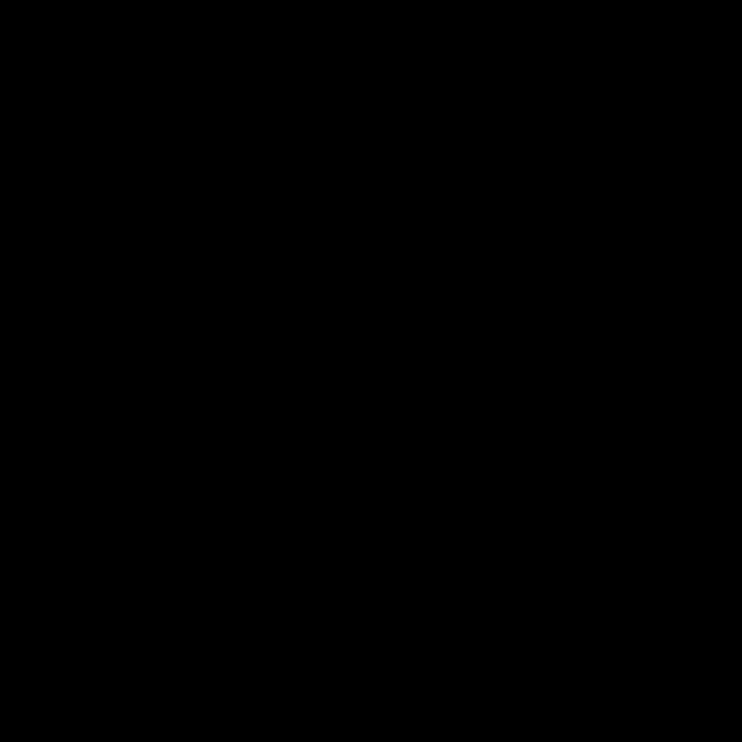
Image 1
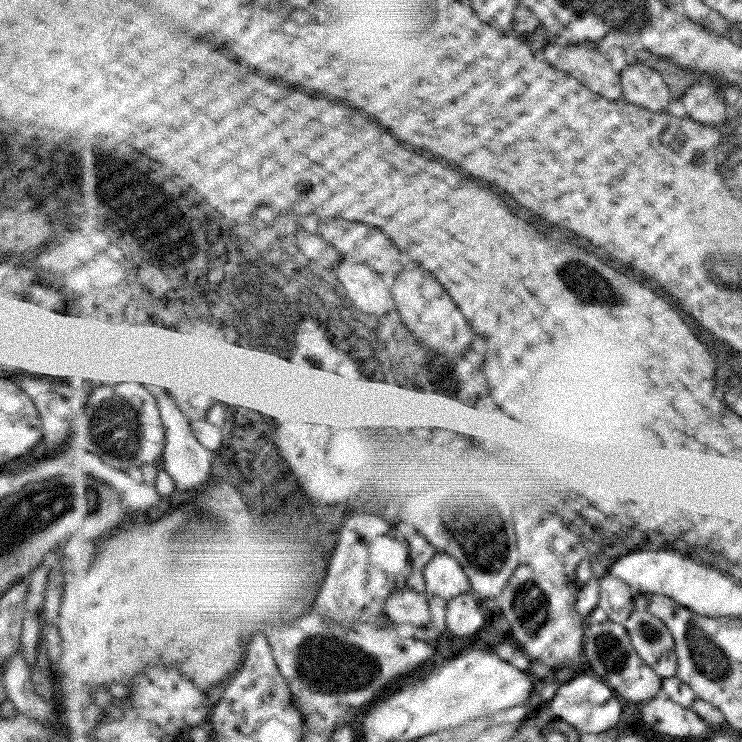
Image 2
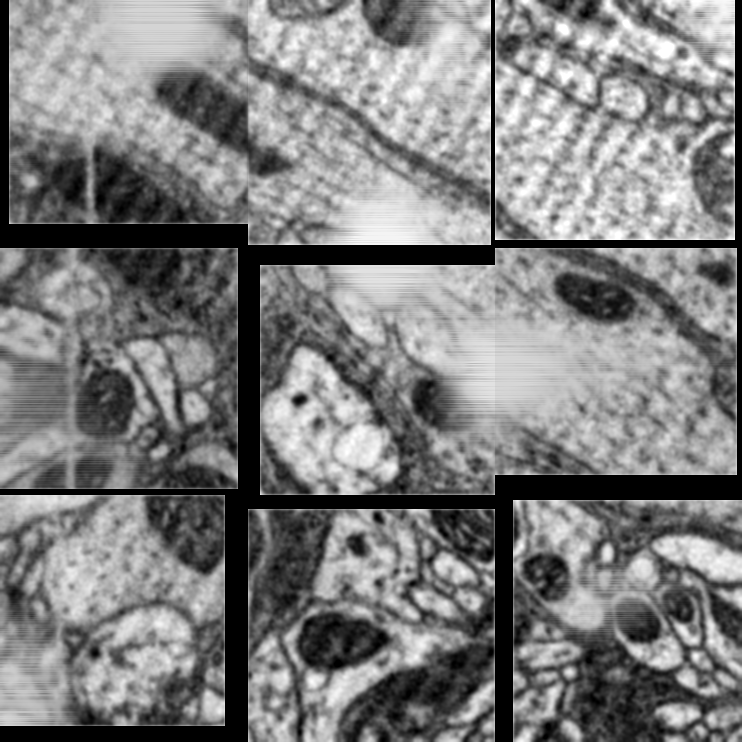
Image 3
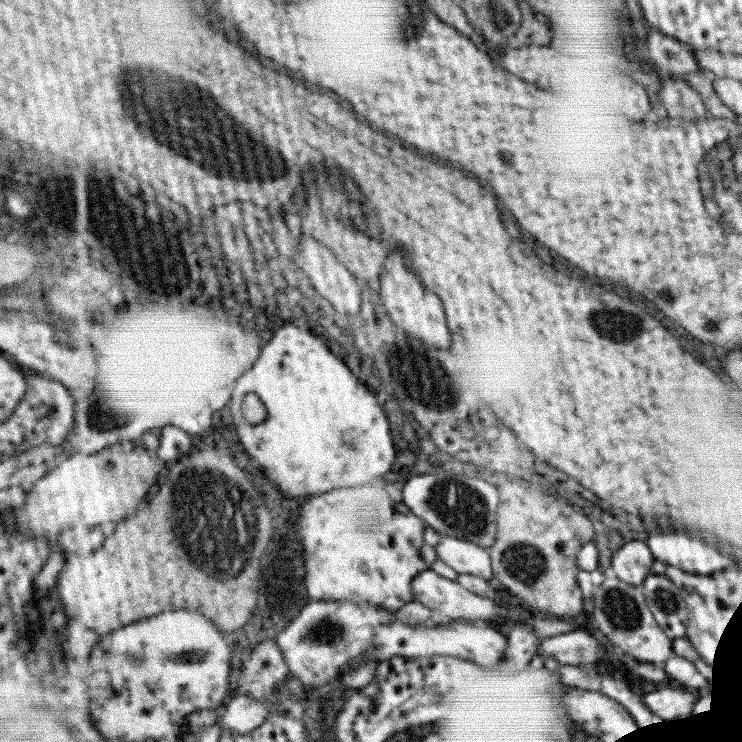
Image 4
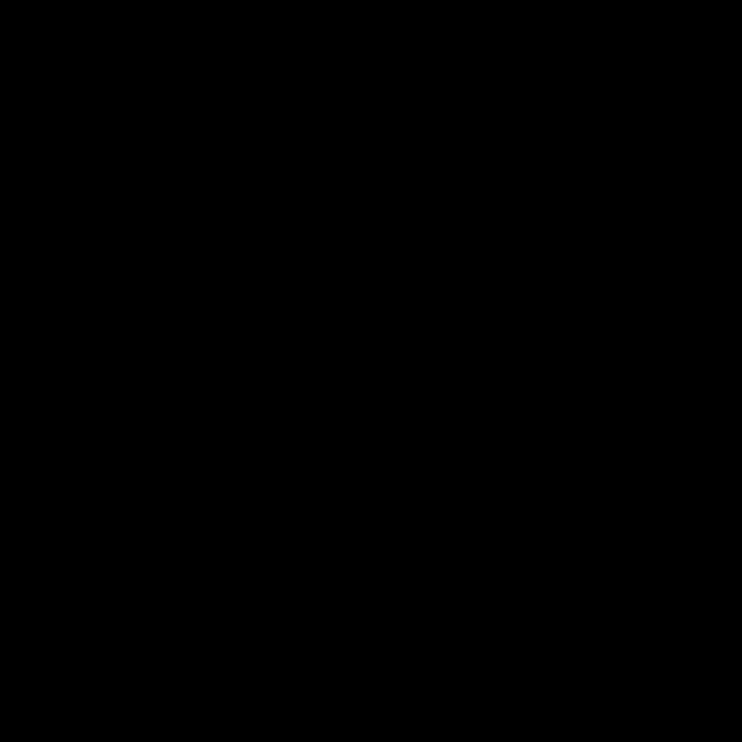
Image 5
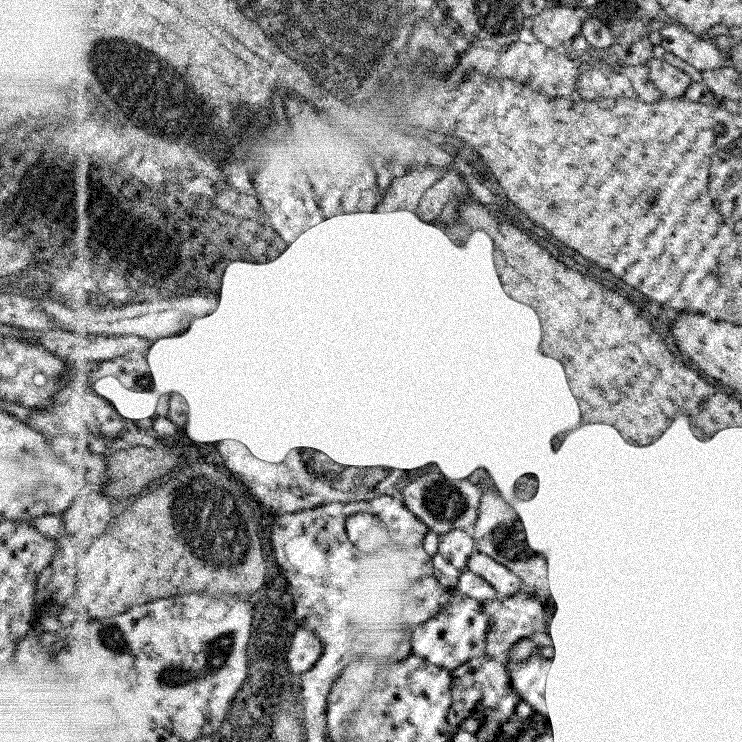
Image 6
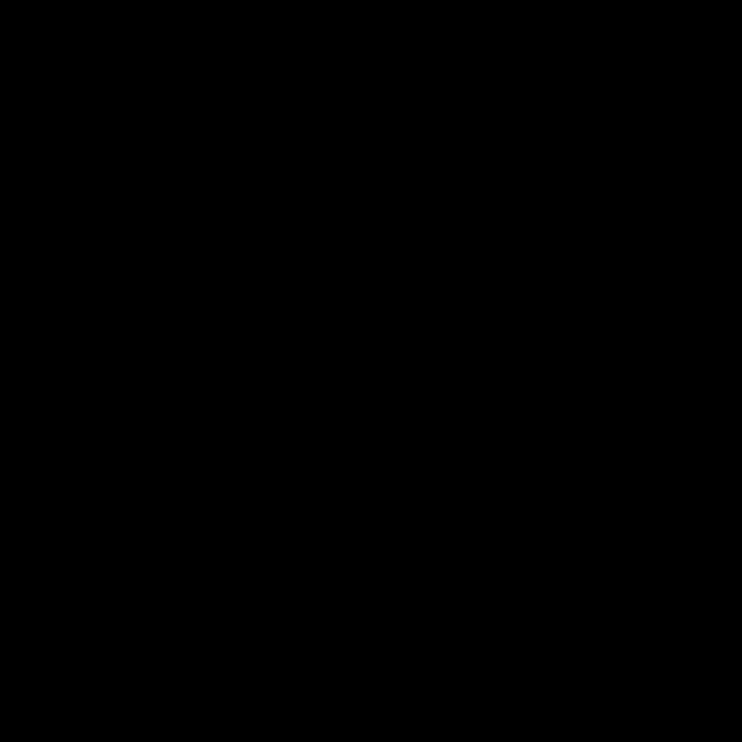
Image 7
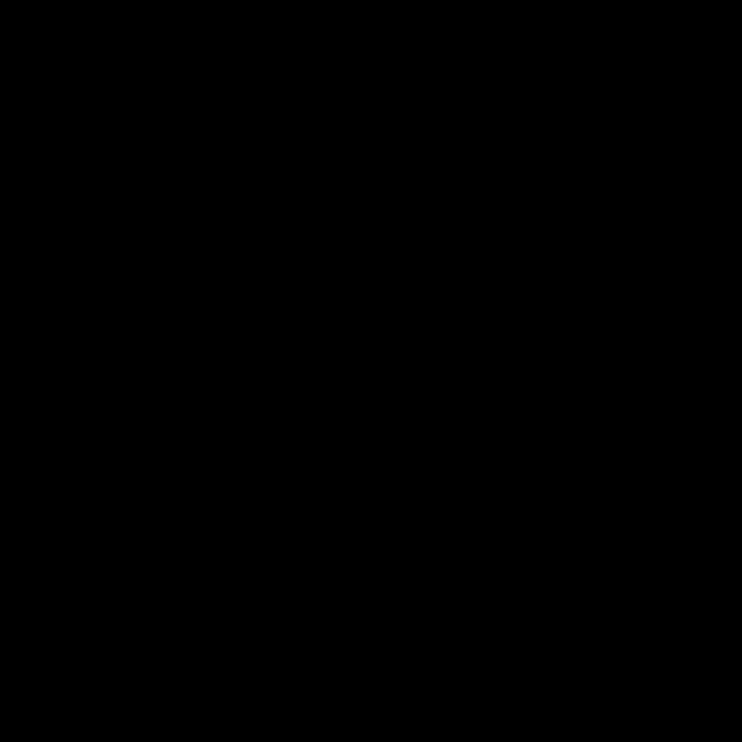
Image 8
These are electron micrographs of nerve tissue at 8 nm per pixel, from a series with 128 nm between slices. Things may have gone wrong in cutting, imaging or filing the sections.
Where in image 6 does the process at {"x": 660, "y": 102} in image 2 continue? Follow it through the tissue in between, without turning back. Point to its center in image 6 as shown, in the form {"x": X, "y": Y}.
{"x": 593, "y": 84}

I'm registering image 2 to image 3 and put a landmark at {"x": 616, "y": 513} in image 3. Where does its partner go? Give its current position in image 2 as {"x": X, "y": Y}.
{"x": 593, "y": 532}

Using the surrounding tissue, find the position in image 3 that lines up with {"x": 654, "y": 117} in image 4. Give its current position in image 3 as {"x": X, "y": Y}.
{"x": 647, "y": 109}

